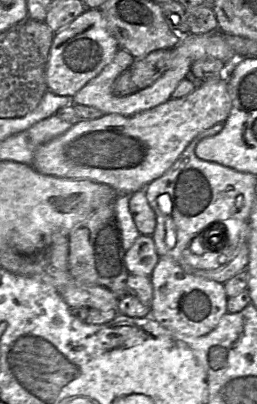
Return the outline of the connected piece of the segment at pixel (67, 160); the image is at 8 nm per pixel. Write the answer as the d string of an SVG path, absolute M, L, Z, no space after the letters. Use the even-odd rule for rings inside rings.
M227 76L200 83L191 93L168 101L149 110L124 116L104 114L95 119L80 119L64 134L40 145L31 166L39 173L60 178L89 179L114 188L119 194L132 194L162 176L179 158L189 143L202 131L228 118L232 101L228 92Z

